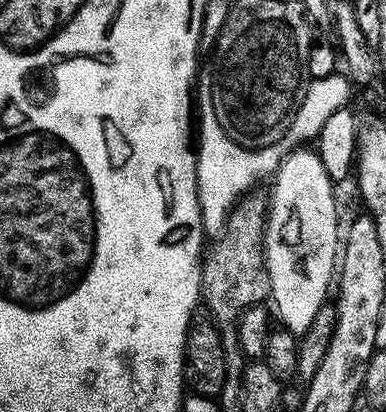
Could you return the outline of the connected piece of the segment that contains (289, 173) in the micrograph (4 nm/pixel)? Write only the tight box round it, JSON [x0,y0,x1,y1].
[263,149,341,333]

